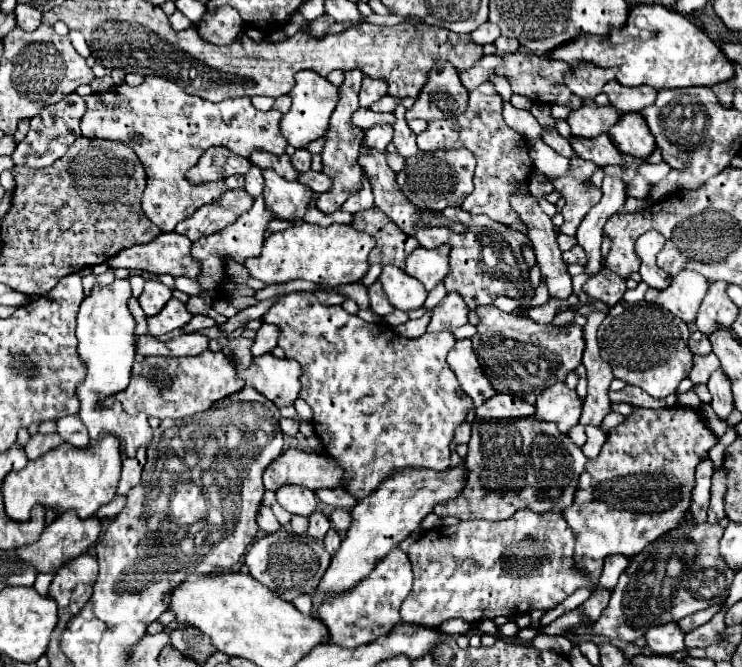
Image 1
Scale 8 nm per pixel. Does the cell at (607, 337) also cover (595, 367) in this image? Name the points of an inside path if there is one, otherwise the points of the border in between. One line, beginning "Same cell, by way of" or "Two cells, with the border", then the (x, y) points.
Two cells, with the border (607, 313), (608, 315), (604, 317), (604, 321), (602, 321), (598, 329), (598, 343), (600, 355), (604, 361), (610, 364), (615, 378)

